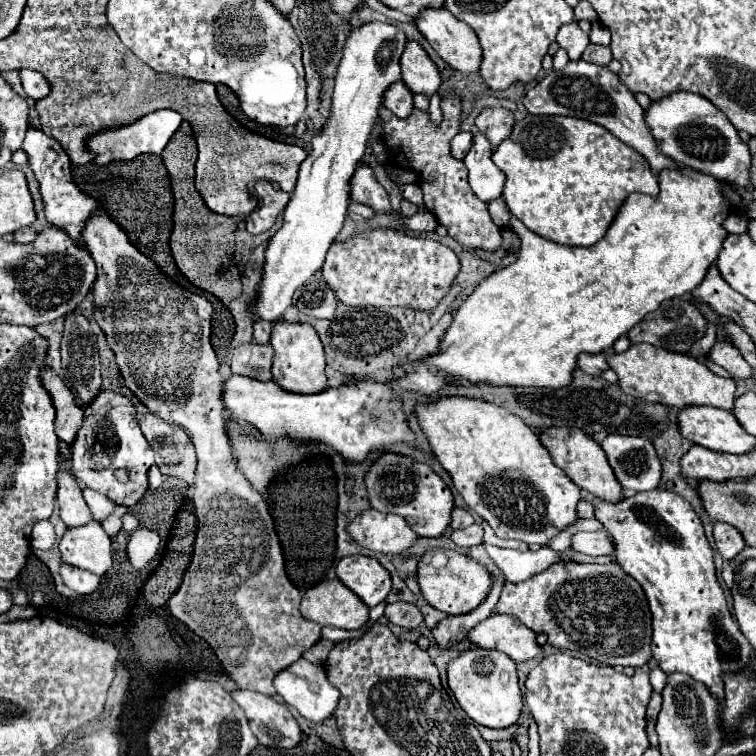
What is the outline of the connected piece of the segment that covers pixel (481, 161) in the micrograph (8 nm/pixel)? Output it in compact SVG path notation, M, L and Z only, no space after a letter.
M479 130L473 132L473 146L463 158L463 162L467 164L467 170L469 170L471 190L483 202L499 198L503 192L503 184L505 184L505 176L493 164L491 154L493 154L493 148L487 136Z

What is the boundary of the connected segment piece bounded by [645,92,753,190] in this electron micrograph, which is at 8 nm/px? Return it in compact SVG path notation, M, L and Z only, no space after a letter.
M675 92L675 96L667 96L667 100L659 100L659 104L653 102L645 112L645 122L651 128L659 150L679 162L679 166L753 190L751 184L747 184L751 166L747 144L739 138L737 130L723 112L719 112L719 108L715 108L707 98L693 92Z

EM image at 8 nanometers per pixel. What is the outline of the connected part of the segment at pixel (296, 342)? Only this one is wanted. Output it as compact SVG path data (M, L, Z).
M283 318L275 320L273 332L271 332L271 346L275 350L273 380L279 386L287 388L289 392L299 392L299 394L315 394L315 392L323 392L327 388L325 352L323 352L323 344L311 324L287 322Z

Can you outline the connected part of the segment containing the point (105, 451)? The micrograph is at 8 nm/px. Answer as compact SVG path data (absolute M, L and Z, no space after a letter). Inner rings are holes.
M101 392L95 398L95 404L85 408L83 426L71 444L71 466L75 478L85 482L85 486L105 494L115 504L133 506L137 504L147 490L147 470L155 464L153 448L145 440L137 416L135 406L117 392ZM117 470L125 470L129 474L127 482L119 482L115 478Z

